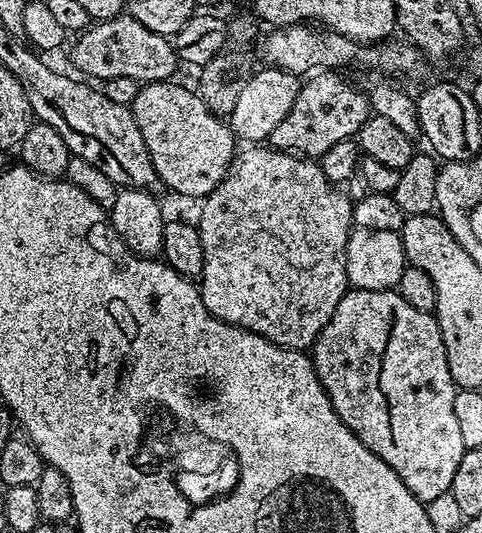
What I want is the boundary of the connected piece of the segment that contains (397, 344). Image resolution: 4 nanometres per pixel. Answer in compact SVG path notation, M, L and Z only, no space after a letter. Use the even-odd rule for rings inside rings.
M347 288L332 319L328 319L324 331L312 346L312 360L316 375L336 411L336 415L340 415L342 422L354 432L356 439L360 439L360 443L364 443L364 447L368 447L368 451L372 451L372 455L380 455L380 459L384 459L384 463L388 463L388 467L392 467L392 471L396 471L396 475L400 475L404 487L408 487L408 491L412 491L416 500L425 503L450 492L452 479L456 475L456 467L460 467L460 459L466 454L466 448L464 447L464 438L460 436L460 426L456 423L456 386L452 379L452 371L448 371L448 355L444 351L438 318L433 312L425 313L424 310L417 309L412 302L405 301L398 293L400 292L394 289Z

